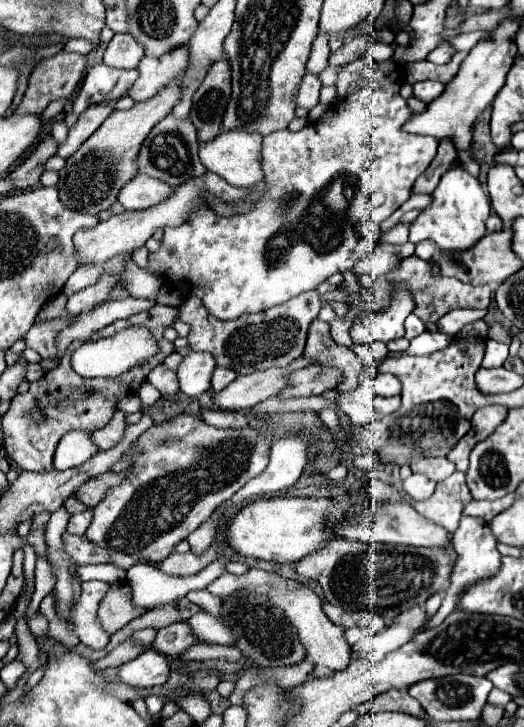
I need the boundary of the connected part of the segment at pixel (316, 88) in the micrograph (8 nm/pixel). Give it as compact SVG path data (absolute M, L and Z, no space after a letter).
M308 73L308 75L302 79L302 83L300 83L300 91L298 91L296 103L298 103L300 107L312 109L312 107L318 103L320 89L322 89L322 81L320 81L320 77Z

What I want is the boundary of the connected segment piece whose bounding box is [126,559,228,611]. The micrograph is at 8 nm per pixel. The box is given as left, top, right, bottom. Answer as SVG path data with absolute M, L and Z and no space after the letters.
M216 559L208 567L204 567L200 573L190 575L190 577L172 577L172 575L162 573L154 565L138 563L138 565L134 565L134 567L130 567L126 571L128 573L126 581L130 583L130 589L132 589L132 603L134 603L134 607L146 609L146 611L152 611L152 609L158 609L158 607L166 607L166 603L174 603L174 599L182 599L194 589L208 587L216 577L220 577L224 573L224 565L226 563L228 563L228 559Z

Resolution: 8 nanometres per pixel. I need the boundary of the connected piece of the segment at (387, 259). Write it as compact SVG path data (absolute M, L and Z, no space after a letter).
M378 241L372 251L354 265L354 273L356 275L364 275L368 273L370 277L380 277L384 273L388 273L400 259L408 257L414 253L414 245L410 241L402 243L402 245L390 245L384 241Z

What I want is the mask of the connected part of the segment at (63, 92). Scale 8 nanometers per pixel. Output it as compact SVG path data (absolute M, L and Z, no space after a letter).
M60 51L54 57L42 59L30 79L26 93L22 97L16 113L36 113L40 115L50 101L60 97L70 97L72 91L84 77L86 57L78 53Z

